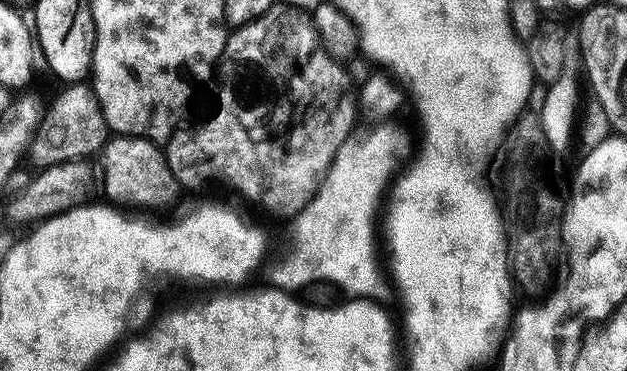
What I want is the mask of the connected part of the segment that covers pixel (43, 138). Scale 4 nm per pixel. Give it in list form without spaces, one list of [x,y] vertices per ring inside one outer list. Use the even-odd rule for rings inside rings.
[[[82,81],[64,89],[55,105],[51,109],[49,106],[30,142],[28,159],[30,157],[35,163],[35,168],[59,167],[66,162],[89,160],[89,155],[97,156],[108,142],[102,106],[98,104],[93,90]]]

